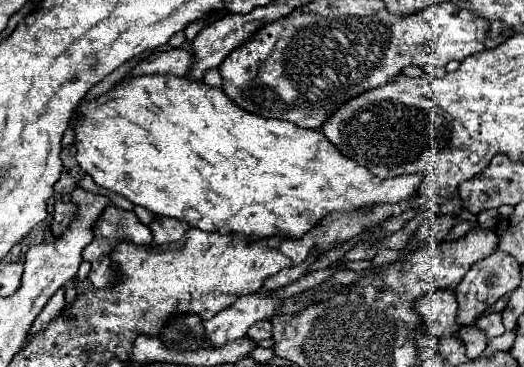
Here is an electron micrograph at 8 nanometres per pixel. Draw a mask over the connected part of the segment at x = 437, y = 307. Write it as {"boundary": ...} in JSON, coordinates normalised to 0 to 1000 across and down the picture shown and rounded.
{"boundary":[[[842,790],[819,796],[792,817],[792,850],[803,861],[815,910],[842,921],[865,916],[876,899],[868,877],[868,790]]]}

